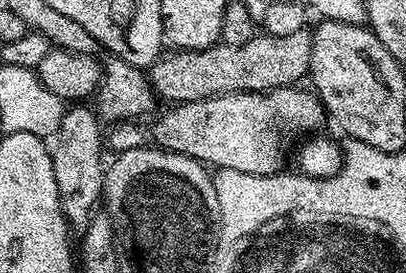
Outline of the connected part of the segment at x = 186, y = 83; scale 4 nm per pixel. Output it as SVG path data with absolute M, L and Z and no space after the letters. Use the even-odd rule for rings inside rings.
M309 27L296 30L285 38L276 38L265 34L255 34L251 40L244 42L244 46L228 46L224 43L216 43L211 48L204 50L177 50L157 57L158 60L151 68L148 68L148 79L154 90L155 97L162 96L166 102L187 104L213 96L223 96L229 92L272 92L275 88L284 88L297 85L307 79L310 63L312 62L312 32Z

